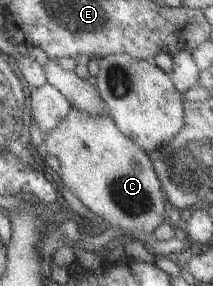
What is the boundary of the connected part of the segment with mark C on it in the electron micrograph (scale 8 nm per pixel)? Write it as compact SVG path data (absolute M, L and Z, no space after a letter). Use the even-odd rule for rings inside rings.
M75 108L57 129L44 133L43 137L43 143L37 147L40 155L43 159L49 156L58 158L64 186L109 227L118 227L124 232L153 234L164 221L166 199L150 157L116 128L107 113L95 115Z

